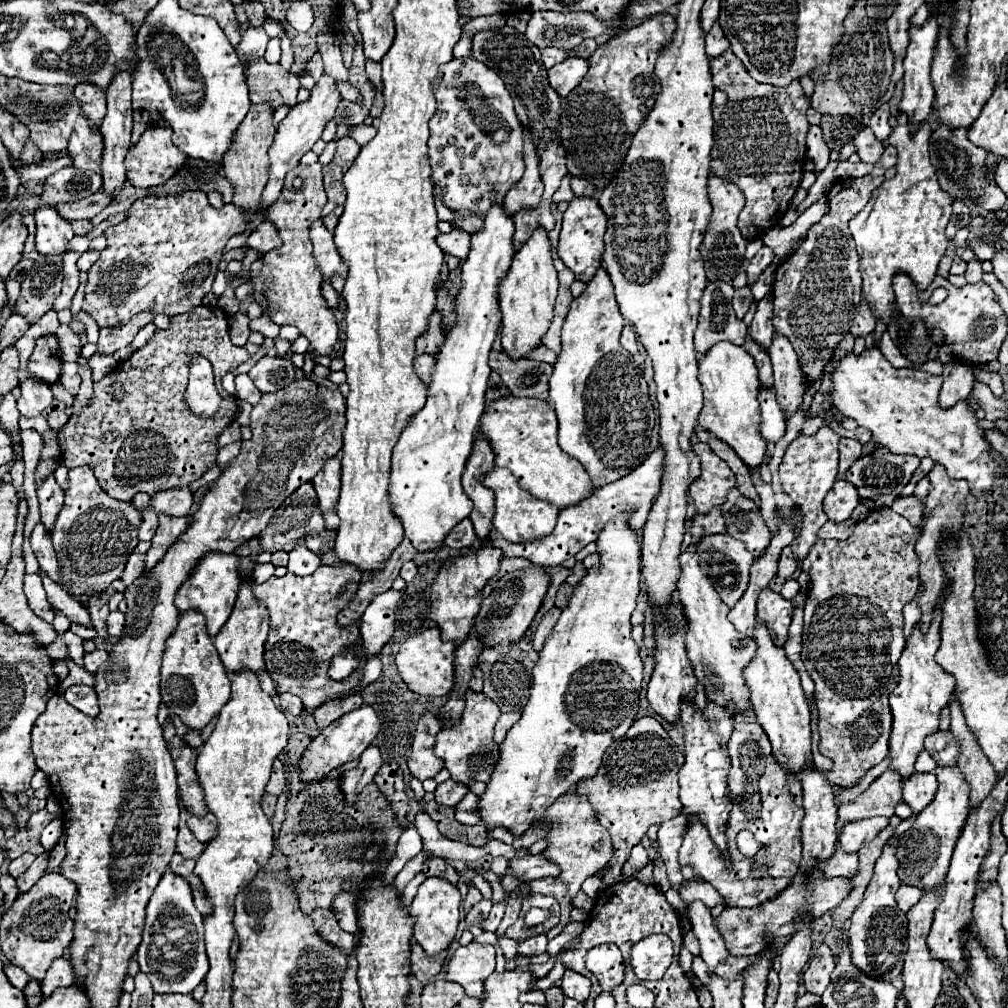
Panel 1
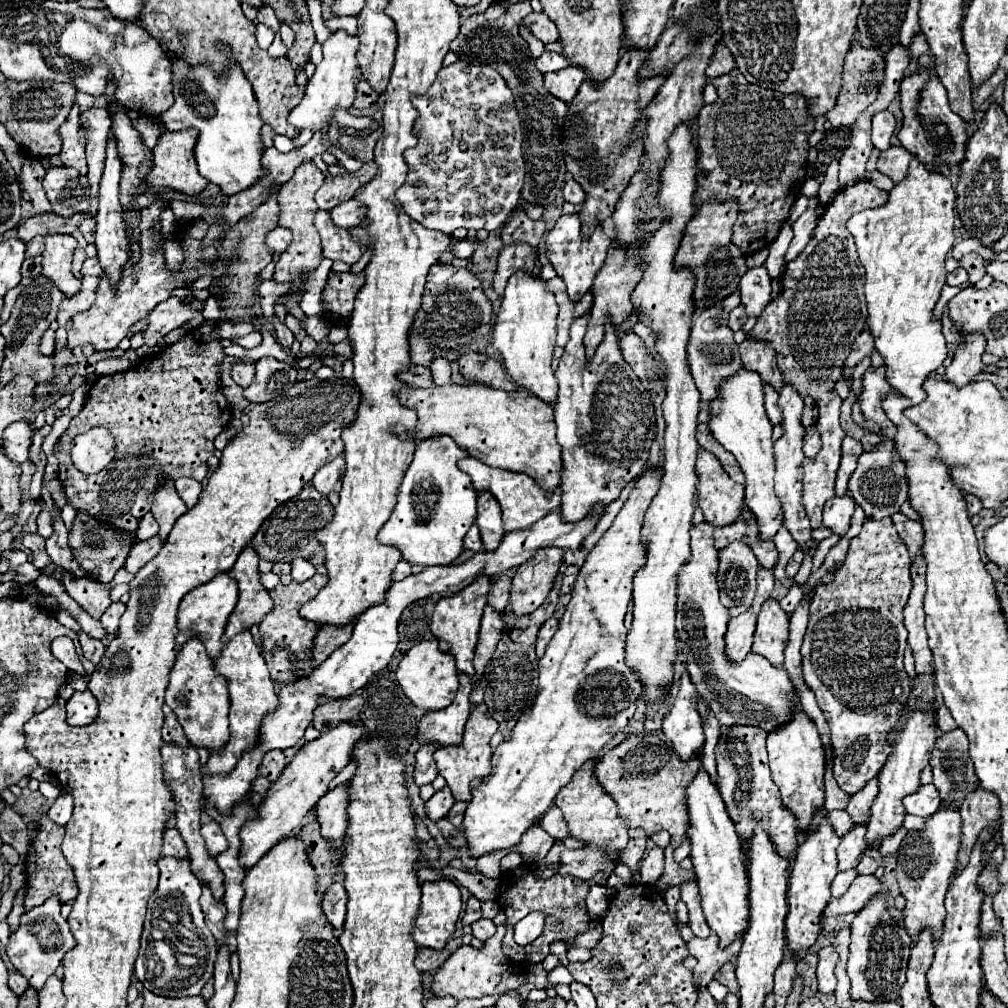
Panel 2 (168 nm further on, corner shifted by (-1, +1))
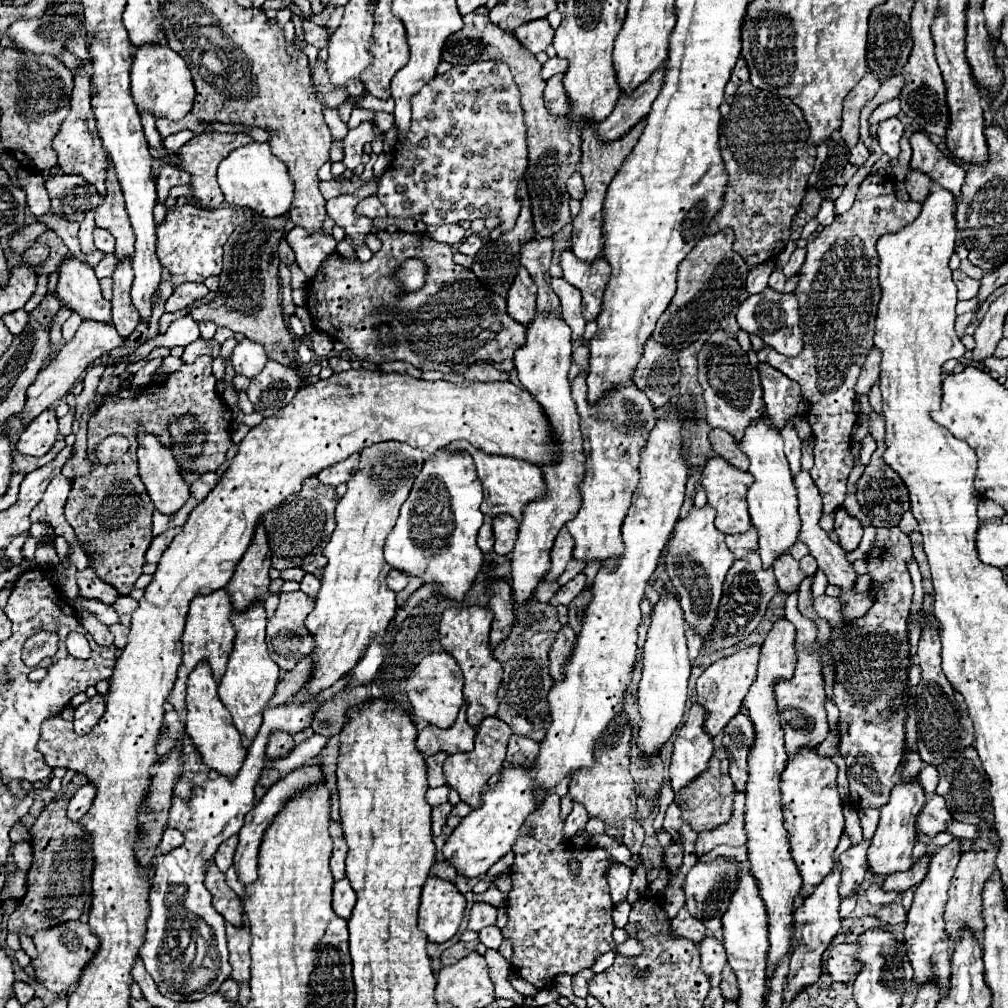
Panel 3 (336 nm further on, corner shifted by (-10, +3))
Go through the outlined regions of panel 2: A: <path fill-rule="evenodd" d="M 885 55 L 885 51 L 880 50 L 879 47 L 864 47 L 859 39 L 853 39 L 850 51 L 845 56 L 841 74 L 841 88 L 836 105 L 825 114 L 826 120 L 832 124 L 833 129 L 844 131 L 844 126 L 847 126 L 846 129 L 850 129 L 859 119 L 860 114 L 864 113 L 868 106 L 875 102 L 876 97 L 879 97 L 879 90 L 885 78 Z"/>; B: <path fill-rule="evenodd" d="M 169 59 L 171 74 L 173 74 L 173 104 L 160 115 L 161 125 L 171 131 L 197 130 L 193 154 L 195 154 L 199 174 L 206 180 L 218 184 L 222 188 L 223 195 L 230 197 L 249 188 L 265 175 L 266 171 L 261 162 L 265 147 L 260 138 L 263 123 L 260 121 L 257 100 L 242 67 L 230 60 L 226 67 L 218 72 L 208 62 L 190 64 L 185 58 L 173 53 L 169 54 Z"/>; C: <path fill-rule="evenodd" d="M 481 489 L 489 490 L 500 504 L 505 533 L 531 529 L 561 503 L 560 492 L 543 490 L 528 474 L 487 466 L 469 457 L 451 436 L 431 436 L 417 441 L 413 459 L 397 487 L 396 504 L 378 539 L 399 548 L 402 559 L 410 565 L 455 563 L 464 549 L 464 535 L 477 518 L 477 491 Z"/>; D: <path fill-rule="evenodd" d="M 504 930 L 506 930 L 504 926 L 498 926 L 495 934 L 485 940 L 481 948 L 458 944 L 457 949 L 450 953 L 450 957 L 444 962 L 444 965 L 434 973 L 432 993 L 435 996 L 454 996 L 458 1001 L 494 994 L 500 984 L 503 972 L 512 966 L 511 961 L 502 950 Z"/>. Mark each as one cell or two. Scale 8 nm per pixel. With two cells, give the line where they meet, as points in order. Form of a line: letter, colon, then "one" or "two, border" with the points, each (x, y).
A: one
B: one
C: two, border (469, 457), (463, 457), (457, 465), (471, 479), (472, 485), (477, 490)
D: one

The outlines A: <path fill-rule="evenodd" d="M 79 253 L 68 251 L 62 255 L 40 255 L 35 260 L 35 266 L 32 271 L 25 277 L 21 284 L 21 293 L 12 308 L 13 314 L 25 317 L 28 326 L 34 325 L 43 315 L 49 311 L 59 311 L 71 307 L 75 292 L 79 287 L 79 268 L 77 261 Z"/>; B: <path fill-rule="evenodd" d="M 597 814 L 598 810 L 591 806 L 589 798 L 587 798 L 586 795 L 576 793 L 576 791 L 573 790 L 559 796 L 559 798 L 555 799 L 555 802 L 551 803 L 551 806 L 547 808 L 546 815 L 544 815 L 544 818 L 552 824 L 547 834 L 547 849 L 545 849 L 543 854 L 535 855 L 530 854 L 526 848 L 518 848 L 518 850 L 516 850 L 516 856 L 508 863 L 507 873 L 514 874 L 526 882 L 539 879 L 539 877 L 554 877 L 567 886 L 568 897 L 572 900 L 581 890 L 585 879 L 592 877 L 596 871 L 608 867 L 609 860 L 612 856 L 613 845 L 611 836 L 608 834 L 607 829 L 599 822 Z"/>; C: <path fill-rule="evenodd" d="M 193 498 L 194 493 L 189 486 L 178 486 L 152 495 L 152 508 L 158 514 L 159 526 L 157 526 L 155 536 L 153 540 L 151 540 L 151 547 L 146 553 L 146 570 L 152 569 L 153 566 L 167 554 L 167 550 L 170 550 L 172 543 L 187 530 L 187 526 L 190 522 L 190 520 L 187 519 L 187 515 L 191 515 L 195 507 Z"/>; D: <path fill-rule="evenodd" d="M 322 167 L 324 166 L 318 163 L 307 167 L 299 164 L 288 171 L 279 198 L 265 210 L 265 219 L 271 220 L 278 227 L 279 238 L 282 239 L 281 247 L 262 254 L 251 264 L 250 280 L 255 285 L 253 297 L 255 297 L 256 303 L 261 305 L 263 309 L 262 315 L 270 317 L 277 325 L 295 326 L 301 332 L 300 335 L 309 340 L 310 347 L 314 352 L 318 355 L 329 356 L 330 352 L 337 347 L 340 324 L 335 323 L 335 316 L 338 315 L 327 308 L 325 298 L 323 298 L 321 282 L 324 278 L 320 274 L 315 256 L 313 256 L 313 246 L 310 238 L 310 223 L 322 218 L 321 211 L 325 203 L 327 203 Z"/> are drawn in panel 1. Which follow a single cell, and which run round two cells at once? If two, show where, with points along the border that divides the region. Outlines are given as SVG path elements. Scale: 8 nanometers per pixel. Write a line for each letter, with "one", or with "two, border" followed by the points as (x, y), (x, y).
A: two, border (62, 255), (61, 287), (54, 299), (53, 309)
B: two, border (543, 854), (559, 868), (559, 874), (555, 877)
C: two, border (158, 514), (162, 512), (172, 516), (186, 516)
D: one

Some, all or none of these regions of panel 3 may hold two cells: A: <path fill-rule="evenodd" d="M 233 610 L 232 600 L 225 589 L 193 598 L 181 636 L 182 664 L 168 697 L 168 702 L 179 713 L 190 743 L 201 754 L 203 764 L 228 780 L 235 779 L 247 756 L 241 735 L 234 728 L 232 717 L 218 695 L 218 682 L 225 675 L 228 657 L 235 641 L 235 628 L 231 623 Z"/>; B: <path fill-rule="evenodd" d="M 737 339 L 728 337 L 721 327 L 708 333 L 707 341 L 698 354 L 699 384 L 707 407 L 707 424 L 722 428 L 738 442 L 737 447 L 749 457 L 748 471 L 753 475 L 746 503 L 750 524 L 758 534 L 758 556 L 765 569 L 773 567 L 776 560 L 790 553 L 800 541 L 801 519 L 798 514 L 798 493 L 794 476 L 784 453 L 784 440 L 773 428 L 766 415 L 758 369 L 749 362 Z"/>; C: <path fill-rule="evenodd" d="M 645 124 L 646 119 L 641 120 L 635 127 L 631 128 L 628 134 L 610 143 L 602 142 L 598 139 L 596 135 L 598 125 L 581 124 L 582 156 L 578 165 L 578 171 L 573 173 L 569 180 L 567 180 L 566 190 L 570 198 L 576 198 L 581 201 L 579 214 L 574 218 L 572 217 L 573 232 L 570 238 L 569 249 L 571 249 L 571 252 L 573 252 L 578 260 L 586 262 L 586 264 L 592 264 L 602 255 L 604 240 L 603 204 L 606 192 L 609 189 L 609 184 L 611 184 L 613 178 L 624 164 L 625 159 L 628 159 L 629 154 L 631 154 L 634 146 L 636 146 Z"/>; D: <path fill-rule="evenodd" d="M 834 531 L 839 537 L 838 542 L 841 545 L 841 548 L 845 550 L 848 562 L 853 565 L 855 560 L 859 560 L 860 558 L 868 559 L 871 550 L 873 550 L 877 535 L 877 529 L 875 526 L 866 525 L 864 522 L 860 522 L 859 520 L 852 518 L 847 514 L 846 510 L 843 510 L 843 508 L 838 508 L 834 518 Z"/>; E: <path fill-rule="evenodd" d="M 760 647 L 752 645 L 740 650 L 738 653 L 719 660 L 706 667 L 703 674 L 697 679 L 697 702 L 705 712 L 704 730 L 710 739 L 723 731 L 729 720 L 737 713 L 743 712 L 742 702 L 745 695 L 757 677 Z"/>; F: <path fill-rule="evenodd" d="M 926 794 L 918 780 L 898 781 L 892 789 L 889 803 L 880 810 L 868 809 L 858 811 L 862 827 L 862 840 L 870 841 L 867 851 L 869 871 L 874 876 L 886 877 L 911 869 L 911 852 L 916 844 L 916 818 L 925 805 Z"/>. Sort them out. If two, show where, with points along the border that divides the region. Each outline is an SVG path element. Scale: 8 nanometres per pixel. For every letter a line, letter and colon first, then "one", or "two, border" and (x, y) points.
A: two, border (217, 683), (210, 668), (204, 661), (189, 674), (185, 688), (185, 725)
B: two, border (766, 416), (754, 420), (745, 429), (738, 443)
C: two, border (578, 170), (585, 190), (580, 200)
D: two, border (862, 522), (862, 536), (859, 545), (846, 553)
E: one
F: two, border (880, 810), (878, 822), (870, 841)

